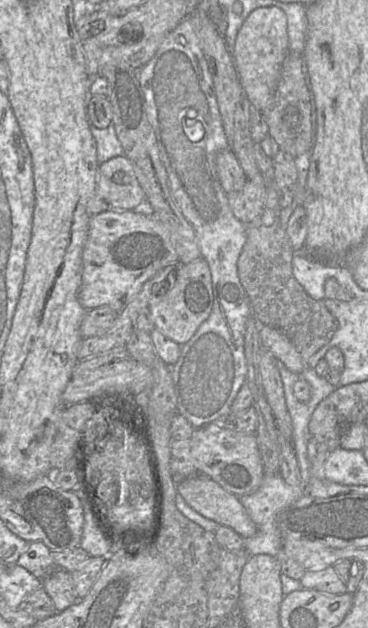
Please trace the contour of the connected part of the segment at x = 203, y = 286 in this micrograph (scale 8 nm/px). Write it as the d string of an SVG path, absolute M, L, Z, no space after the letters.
M202 257L188 264L181 264L175 273L172 288L162 297L151 298L148 307L154 328L166 338L182 346L209 317L215 300L215 292L208 263Z

